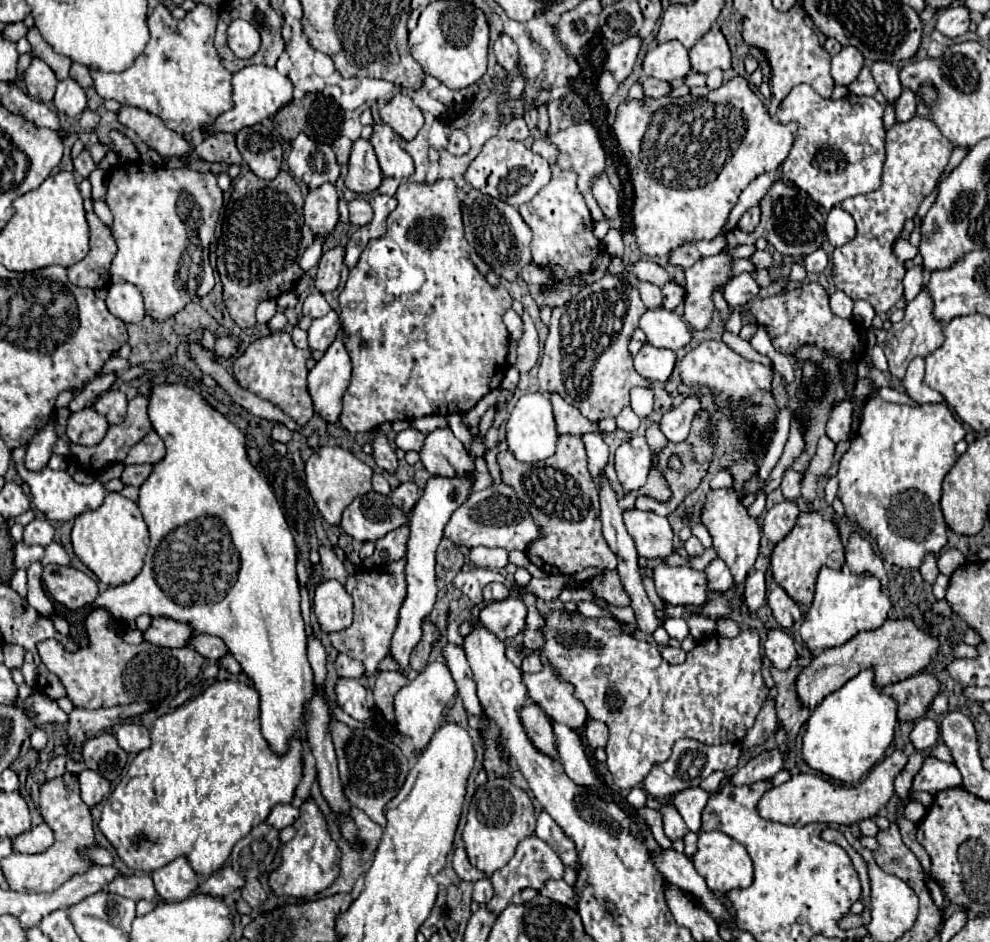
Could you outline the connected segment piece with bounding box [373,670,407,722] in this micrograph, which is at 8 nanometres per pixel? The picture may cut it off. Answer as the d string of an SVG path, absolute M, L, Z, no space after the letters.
M381 670L375 680L373 688L373 700L375 706L383 712L383 716L393 722L393 696L407 684L405 674L401 672L391 672L391 670Z

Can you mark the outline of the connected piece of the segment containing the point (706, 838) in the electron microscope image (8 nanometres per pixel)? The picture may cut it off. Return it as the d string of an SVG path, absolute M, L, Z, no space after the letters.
M701 832L699 840L697 840L697 852L693 854L693 866L697 868L697 874L705 878L707 888L711 892L729 892L733 888L747 888L753 882L753 866L751 866L751 858L745 850L745 846L741 846L737 840L733 840L731 836L723 834L723 832Z

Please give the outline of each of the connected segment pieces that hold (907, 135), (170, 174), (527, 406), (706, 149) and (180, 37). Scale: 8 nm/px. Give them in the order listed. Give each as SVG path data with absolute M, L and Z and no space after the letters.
M911 118L909 122L895 124L887 132L885 148L887 148L887 158L885 158L883 178L881 178L883 184L875 192L869 192L869 194L863 194L863 196L853 196L853 198L849 198L841 204L841 208L855 218L857 234L851 242L847 242L841 248L835 248L835 252L833 252L833 282L835 282L835 288L845 292L851 300L867 300L875 308L877 314L883 314L883 312L891 310L897 304L897 300L903 298L903 278L905 278L907 268L905 266L891 266L893 242L901 234L905 220L915 216L923 198L927 194L931 194L931 190L937 186L939 176L941 176L943 168L947 166L949 156L951 156L955 146L949 142L949 138L945 138L939 132L939 128L933 122L929 122L925 118Z
M141 162L123 164L113 170L107 182L105 202L113 214L111 234L119 246L111 262L111 282L131 282L139 288L145 300L145 312L155 320L167 320L185 304L211 292L215 278L209 264L209 242L215 232L223 194L217 186L217 176L211 172L193 172L189 168L165 170Z
M533 392L525 394L517 400L509 420L507 420L507 444L513 456L521 462L541 462L553 456L555 442L559 434L555 430L555 418L553 418L553 406L549 396Z
M731 78L729 82L725 82L721 86L721 100L715 102L715 98L711 96L703 96L703 98L693 98L691 94L687 94L685 98L671 98L671 96L663 96L663 98L657 98L657 100L649 100L649 98L643 98L643 102L637 102L637 100L627 100L619 106L617 110L617 120L615 120L615 126L613 126L613 132L615 132L615 138L619 142L619 148L623 150L623 156L627 156L627 168L629 168L629 176L631 176L631 182L633 182L633 188L635 188L635 200L633 200L633 212L632 212L632 224L633 230L635 230L635 236L637 236L637 244L639 244L639 250L643 254L649 254L650 257L656 257L657 261L664 268L675 269L675 282L684 286L685 270L682 268L671 266L667 262L669 258L669 252L673 248L677 248L677 244L685 242L685 240L713 240L721 228L725 226L733 206L737 204L739 200L739 194L761 174L765 172L775 172L777 166L787 158L789 154L789 148L793 144L793 132L795 132L795 124L779 124L779 122L773 122L769 112L765 110L765 106L761 104L761 100L755 96L755 92L749 88L747 80L743 78Z
M199 2L193 10L187 12L185 18L177 20L169 14L169 10L159 4L147 18L147 26L151 32L151 40L147 42L145 50L137 56L131 68L123 72L101 72L97 68L89 68L93 86L101 98L113 98L119 104L135 106L139 110L145 110L149 114L159 116L165 126L181 136L191 134L193 130L203 130L207 134L213 134L211 130L205 130L209 124L213 124L223 112L233 108L233 86L231 78L233 74L221 64L221 58L217 56L217 50L213 46L215 26L217 26L217 10L209 8L207 4Z

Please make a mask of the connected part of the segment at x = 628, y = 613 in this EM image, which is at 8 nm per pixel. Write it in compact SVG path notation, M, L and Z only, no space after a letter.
M605 606L605 610L611 612L621 622L633 622L635 620L635 614L633 614L631 606L625 606L625 608L621 608L621 606L617 606L617 608L615 606Z

